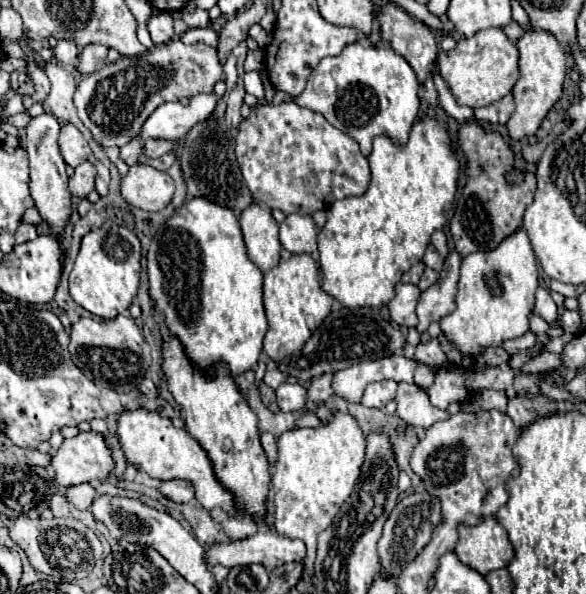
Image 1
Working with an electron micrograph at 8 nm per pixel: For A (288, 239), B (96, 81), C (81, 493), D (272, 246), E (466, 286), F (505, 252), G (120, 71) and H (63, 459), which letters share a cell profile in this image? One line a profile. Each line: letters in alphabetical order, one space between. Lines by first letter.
A
B G
C
D
E F
H

